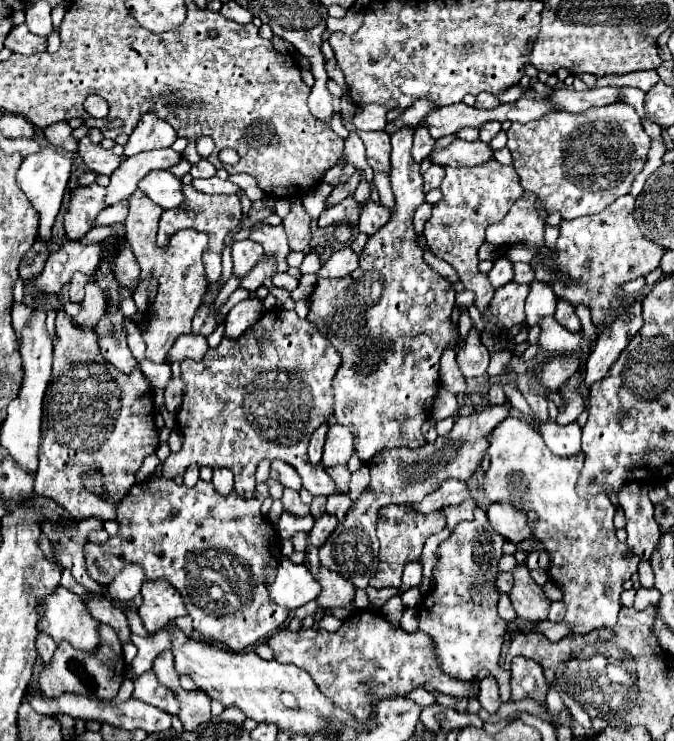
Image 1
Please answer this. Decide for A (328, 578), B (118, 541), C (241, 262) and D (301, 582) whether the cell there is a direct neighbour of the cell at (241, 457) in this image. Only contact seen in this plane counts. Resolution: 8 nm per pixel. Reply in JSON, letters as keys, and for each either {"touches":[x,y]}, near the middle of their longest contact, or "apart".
{"A":"apart","B":{"touches":[242,496]},"C":"apart","D":"apart"}

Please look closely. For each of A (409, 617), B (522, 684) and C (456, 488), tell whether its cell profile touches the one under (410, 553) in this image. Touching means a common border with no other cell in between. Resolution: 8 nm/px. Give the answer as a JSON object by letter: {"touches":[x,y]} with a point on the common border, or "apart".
{"A":"apart","B":"apart","C":{"touches":[422,512]}}

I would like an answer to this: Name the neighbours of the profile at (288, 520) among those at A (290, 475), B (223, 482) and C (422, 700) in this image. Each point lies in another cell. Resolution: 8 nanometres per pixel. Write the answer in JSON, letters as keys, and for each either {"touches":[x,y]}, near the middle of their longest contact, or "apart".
{"A":"apart","B":"apart","C":"apart"}

